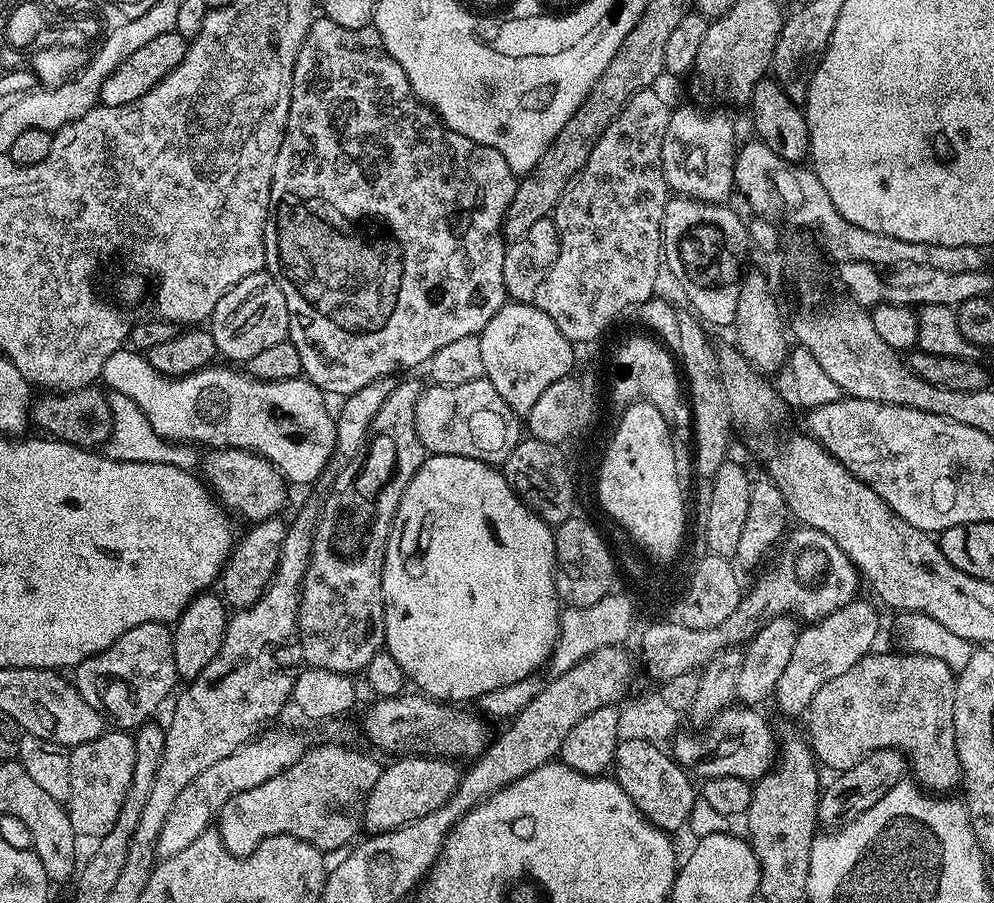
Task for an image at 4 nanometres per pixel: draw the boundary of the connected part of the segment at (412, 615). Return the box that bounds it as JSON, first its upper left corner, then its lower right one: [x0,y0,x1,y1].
[382,455,562,702]

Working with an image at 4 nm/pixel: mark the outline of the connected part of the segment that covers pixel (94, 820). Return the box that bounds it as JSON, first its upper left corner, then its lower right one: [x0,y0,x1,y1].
[66,730,136,838]

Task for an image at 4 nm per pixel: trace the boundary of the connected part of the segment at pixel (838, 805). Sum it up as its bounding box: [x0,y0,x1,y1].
[817,748,908,830]

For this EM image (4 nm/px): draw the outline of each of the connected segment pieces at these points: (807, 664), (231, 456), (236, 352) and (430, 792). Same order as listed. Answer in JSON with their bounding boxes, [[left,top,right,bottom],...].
[[774,598,880,715],[198,448,290,522],[208,270,288,364],[362,754,461,834]]

